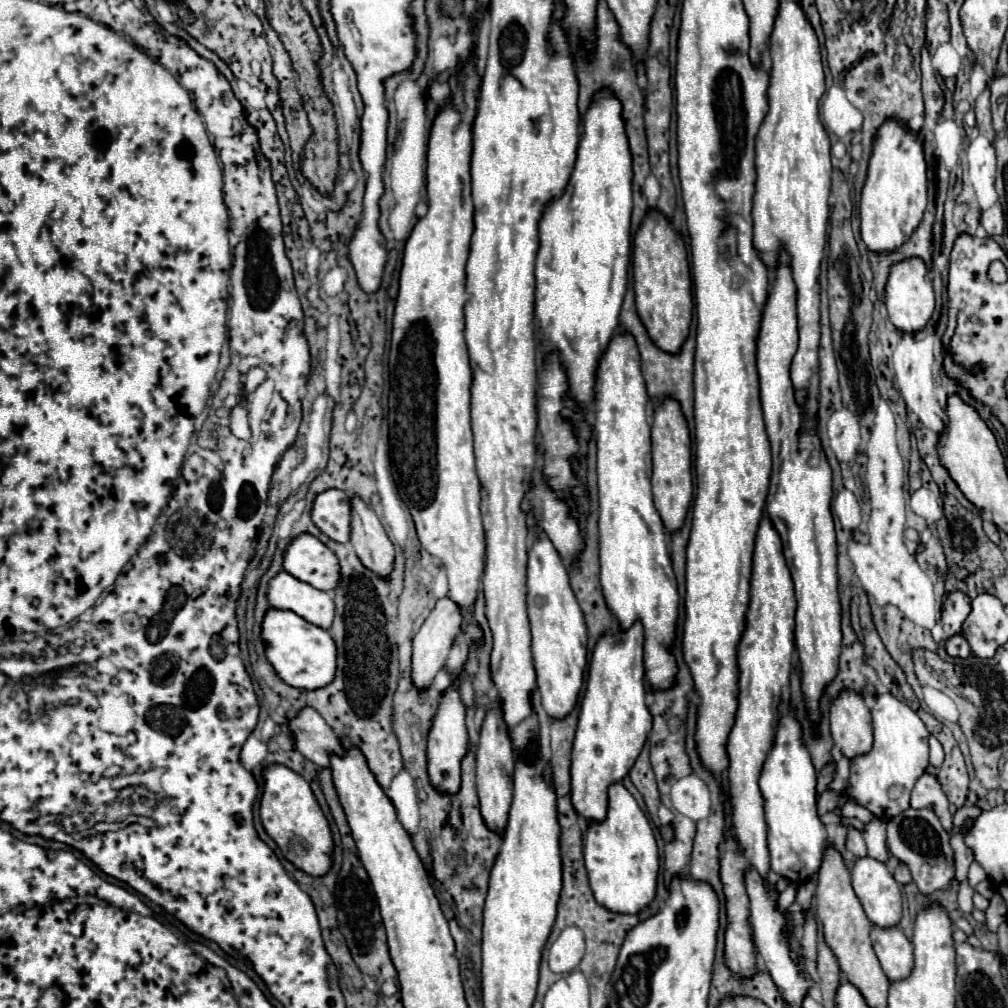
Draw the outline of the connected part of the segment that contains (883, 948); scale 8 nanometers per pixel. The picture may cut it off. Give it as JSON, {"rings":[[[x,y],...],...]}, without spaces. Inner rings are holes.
{"rings":[[[872,926],[870,940],[882,964],[882,970],[890,982],[902,980],[912,972],[914,966],[912,944],[898,926],[890,926],[890,928]]]}

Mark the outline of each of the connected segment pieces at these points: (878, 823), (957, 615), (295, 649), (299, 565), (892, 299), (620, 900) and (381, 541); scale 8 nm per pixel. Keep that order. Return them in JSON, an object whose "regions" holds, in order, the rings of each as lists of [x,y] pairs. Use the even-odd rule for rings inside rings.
{"regions":[[[[872,818],[864,830],[862,836],[868,846],[868,854],[880,862],[888,860],[888,848],[886,848],[886,822],[880,818]]],[[[954,590],[946,596],[944,606],[942,606],[942,618],[938,620],[938,624],[932,628],[932,636],[936,642],[942,642],[954,634],[960,632],[962,622],[966,620],[966,616],[970,614],[972,606],[970,606],[970,598],[968,594]]],[[[268,608],[262,620],[262,640],[268,662],[274,666],[276,674],[290,686],[316,690],[334,680],[336,672],[336,644],[332,636],[294,612]]],[[[298,534],[284,548],[282,568],[318,590],[332,590],[340,580],[338,558],[312,534]]],[[[908,258],[908,262],[894,262],[886,282],[884,304],[890,322],[902,332],[916,332],[926,326],[934,312],[934,288],[928,276],[928,268],[922,258]]],[[[622,782],[610,786],[608,814],[602,822],[588,824],[584,840],[584,864],[596,902],[618,914],[636,914],[646,908],[656,894],[658,846],[646,814]]],[[[352,496],[350,542],[368,570],[384,578],[390,574],[394,562],[394,546],[388,540],[376,512],[366,506],[360,496]]]]}

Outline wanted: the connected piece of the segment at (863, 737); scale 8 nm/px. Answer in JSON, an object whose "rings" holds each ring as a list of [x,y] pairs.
{"rings":[[[842,690],[830,702],[830,730],[834,746],[846,758],[866,754],[872,748],[872,716],[862,694]]]}

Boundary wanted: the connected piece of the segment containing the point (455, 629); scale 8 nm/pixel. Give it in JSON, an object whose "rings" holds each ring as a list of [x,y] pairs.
{"rings":[[[442,598],[436,604],[436,608],[432,610],[432,614],[426,618],[422,628],[418,630],[418,634],[414,636],[414,640],[412,640],[412,684],[418,692],[428,690],[432,686],[436,674],[444,668],[452,642],[454,642],[456,634],[460,632],[460,624],[462,624],[460,608],[450,598]]]}

